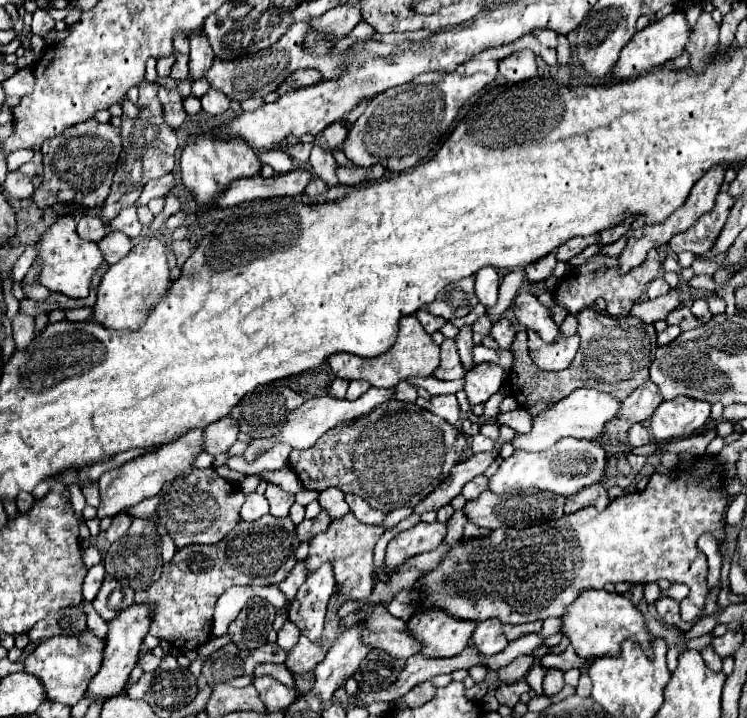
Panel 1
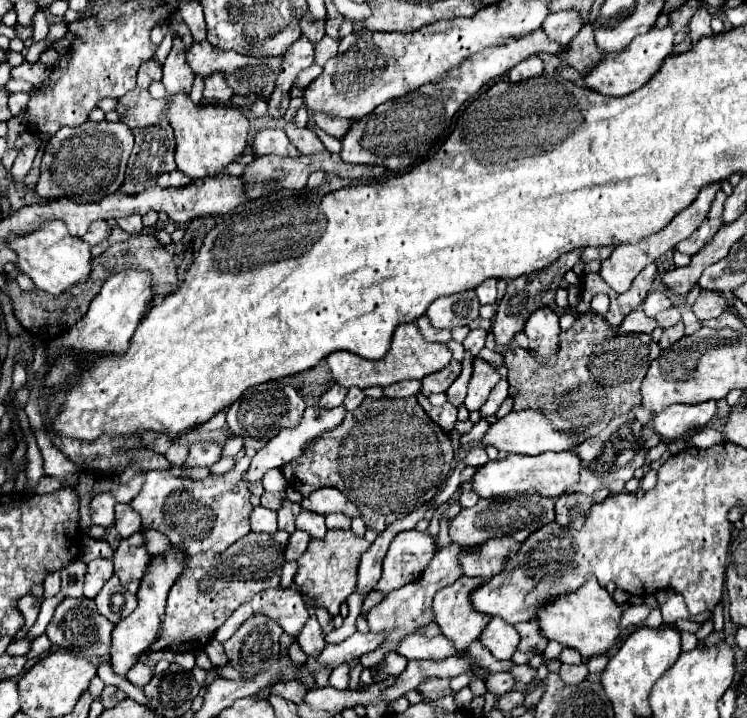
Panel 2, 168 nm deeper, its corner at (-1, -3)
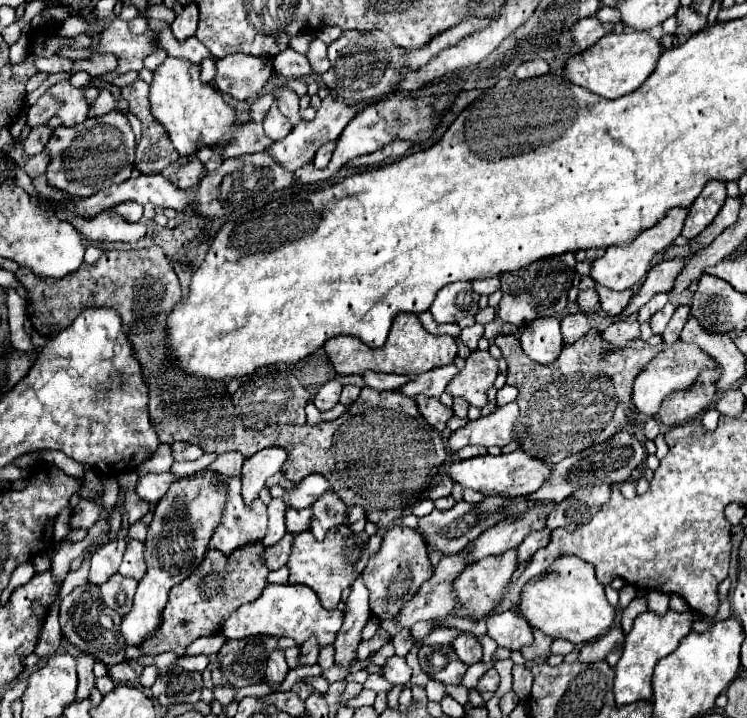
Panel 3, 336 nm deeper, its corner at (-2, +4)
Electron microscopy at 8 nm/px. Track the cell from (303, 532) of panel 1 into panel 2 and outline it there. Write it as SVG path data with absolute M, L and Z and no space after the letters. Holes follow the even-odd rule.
M295 530L295 532L289 536L289 546L285 548L285 560L297 560L297 558L305 552L309 540L311 540L309 534L305 534L305 532L301 532L301 530Z

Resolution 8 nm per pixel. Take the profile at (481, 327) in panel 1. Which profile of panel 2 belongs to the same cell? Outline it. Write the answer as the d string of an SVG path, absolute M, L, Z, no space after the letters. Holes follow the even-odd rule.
M471 330L471 332L469 332L469 336L463 340L465 350L467 350L469 354L477 356L477 354L481 352L481 348L485 346L485 336L487 336L487 332L485 332L485 330Z

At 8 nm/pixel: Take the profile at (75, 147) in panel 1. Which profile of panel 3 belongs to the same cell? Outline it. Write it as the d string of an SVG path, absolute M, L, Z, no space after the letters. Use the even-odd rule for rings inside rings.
M110 111L102 117L88 117L74 127L58 127L46 145L46 151L50 153L46 171L48 185L66 191L72 197L86 197L102 187L110 187L110 183L122 183L122 179L132 175L134 147L134 131L128 119L118 111Z

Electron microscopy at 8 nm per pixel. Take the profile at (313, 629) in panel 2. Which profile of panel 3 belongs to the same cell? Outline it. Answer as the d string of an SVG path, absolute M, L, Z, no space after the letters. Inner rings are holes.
M312 635L300 647L300 661L302 661L302 665L314 665L318 661L318 653L320 653L318 639Z

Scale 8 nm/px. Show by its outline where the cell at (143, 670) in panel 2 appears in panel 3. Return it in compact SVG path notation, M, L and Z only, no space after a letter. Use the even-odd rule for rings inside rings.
M124 661L124 663L110 667L110 677L114 679L114 683L118 683L118 681L120 683L132 683L136 679L136 671L128 661Z

